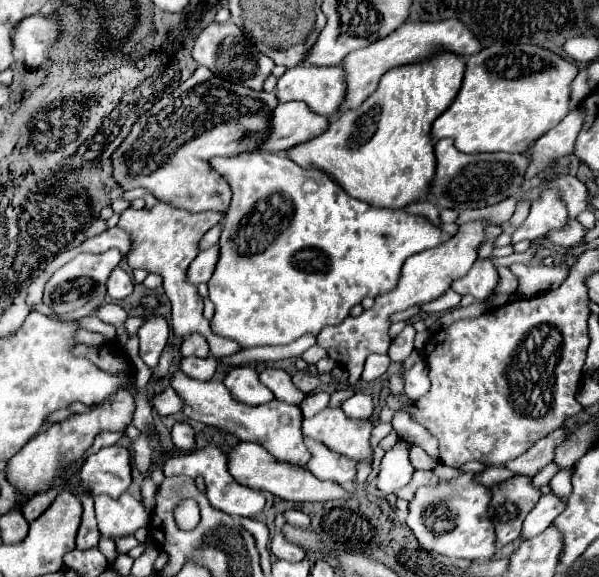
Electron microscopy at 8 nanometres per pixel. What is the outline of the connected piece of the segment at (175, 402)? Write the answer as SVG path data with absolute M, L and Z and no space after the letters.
M167 388L165 392L153 396L153 406L159 412L159 416L169 416L183 410L183 400L177 392L173 392L173 388Z

